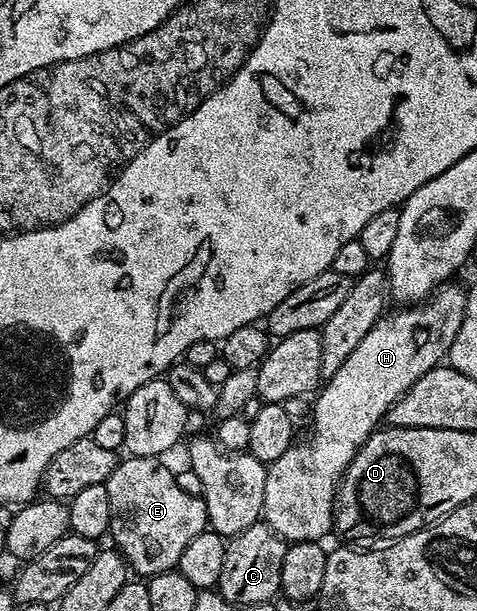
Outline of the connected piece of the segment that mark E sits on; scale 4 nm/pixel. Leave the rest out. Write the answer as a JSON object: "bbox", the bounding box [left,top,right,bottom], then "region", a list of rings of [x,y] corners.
{"bbox":[104,457,208,577],"region":[[[124,457],[117,462],[114,473],[104,482],[106,493],[110,493],[110,539],[113,539],[115,550],[124,557],[124,562],[128,564],[137,576],[151,577],[170,571],[180,566],[182,552],[186,550],[186,545],[198,537],[208,527],[208,514],[203,498],[199,495],[191,495],[178,485],[175,480],[173,468],[168,468],[164,461],[153,457]]]}

